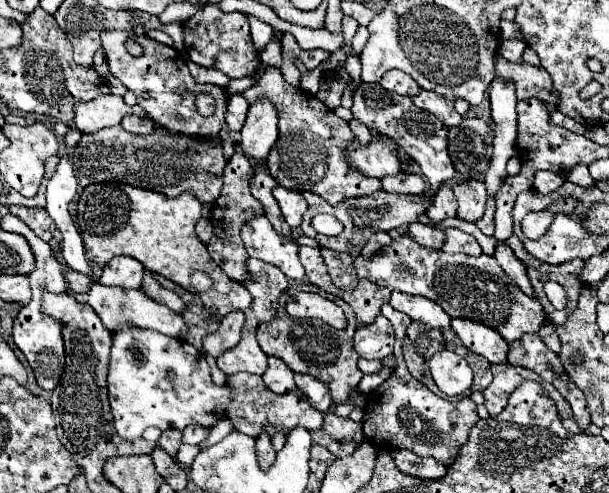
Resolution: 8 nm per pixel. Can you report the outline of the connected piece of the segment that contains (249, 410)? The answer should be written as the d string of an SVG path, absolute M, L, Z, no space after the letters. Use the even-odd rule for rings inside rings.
M238 373L238 375L230 375L226 379L226 385L232 391L232 401L228 407L228 417L234 423L236 431L242 431L250 437L258 437L260 433L268 433L270 437L274 433L284 433L288 435L294 427L304 427L308 431L320 429L324 415L318 413L308 401L306 395L302 395L298 389L290 391L290 393L282 393L276 395L274 391L266 389L264 381L260 375L252 375L252 373Z

